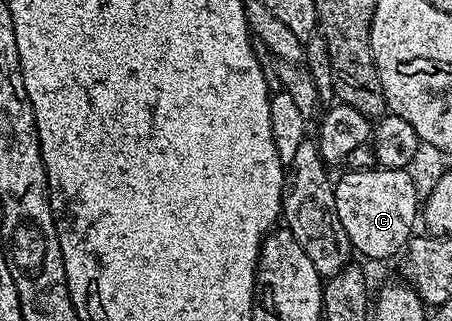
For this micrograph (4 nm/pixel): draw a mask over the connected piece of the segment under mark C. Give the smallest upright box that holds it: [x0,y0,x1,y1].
[333,169,419,261]

